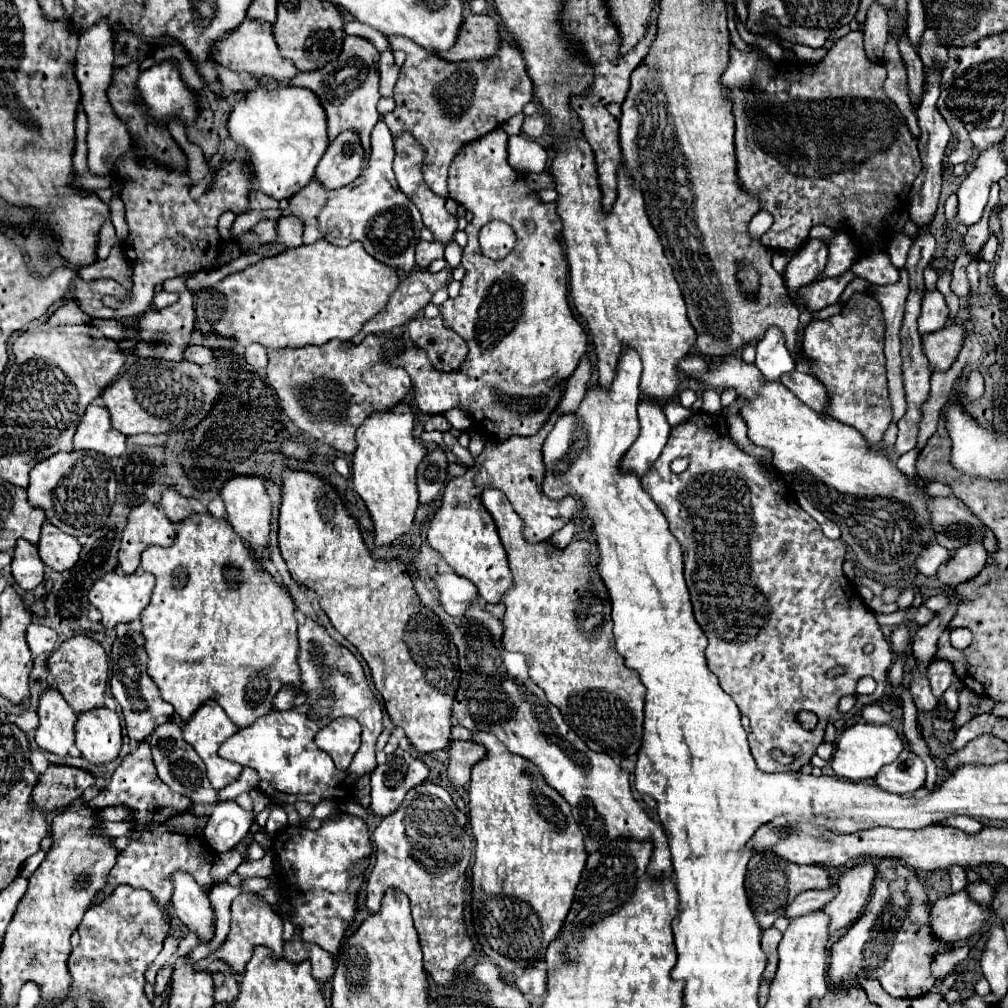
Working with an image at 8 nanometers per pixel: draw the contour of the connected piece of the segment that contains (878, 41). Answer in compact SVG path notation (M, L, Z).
M872 2L872 6L868 8L868 16L864 20L864 26L862 26L862 34L864 34L866 54L870 56L870 60L880 62L882 52L884 52L884 44L890 38L886 6L882 6L880 2Z

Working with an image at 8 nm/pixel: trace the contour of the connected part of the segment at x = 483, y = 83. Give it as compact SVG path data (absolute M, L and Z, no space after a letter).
M388 38L392 48L406 52L406 62L394 90L396 108L384 116L394 138L410 132L414 140L424 148L426 156L422 162L422 174L430 190L438 196L448 196L446 178L448 168L456 154L470 142L480 140L484 134L496 130L512 116L520 114L532 100L530 76L526 62L514 44L506 44L498 60L476 60L476 62L446 62L438 56L430 56L424 48L410 44L410 40Z

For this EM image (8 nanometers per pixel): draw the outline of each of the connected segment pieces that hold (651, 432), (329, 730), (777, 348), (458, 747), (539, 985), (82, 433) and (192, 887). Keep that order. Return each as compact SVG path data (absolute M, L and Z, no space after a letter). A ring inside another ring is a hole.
M644 400L638 406L638 420L640 420L640 436L622 458L620 470L632 472L638 478L642 478L644 474L650 472L652 464L658 460L662 448L666 446L670 426L666 422L662 406L650 400Z
M340 717L324 726L314 742L320 750L328 752L334 764L350 764L360 746L362 726L354 718Z
M770 328L766 336L756 346L756 362L754 366L762 372L764 380L776 382L784 372L792 372L796 368L794 358L784 346L784 336L778 328Z
M472 740L454 742L450 746L450 758L448 758L448 768L446 768L452 786L456 786L456 788L468 786L468 782L470 782L470 768L484 754L486 754L486 750L482 746L478 746L478 744L474 744Z
M526 968L522 972L522 976L516 978L516 988L526 998L542 996L546 992L546 972L544 970L538 970L538 968Z
M90 404L76 428L74 448L94 450L104 456L122 456L126 450L126 436L112 428L106 406Z
M176 870L172 874L172 908L176 916L202 940L208 942L214 932L212 932L212 910L210 910L210 900L198 886L198 882L182 870Z

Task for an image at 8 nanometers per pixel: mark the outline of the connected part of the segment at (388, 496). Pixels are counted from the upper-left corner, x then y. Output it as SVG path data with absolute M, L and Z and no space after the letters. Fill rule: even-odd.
M398 402L386 412L372 412L356 430L356 452L352 458L352 484L366 502L374 520L376 544L390 544L406 534L414 522L418 508L416 468L424 460L428 448L414 436L414 410L406 402Z

